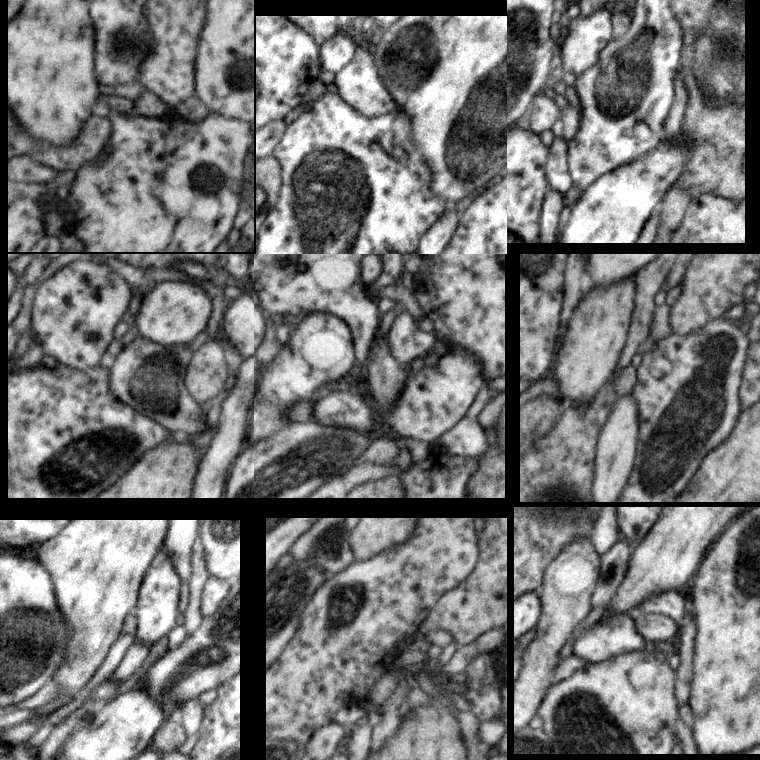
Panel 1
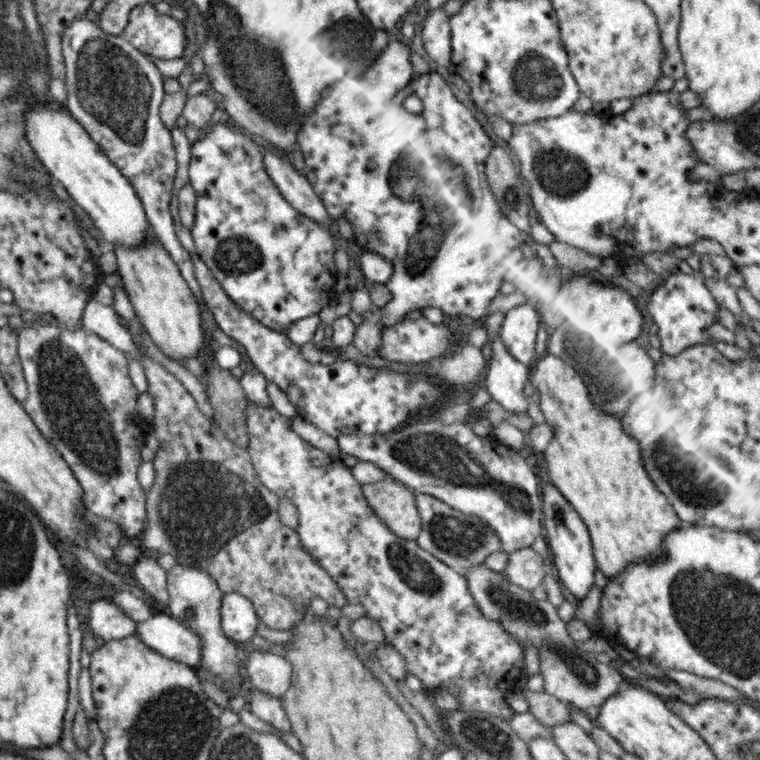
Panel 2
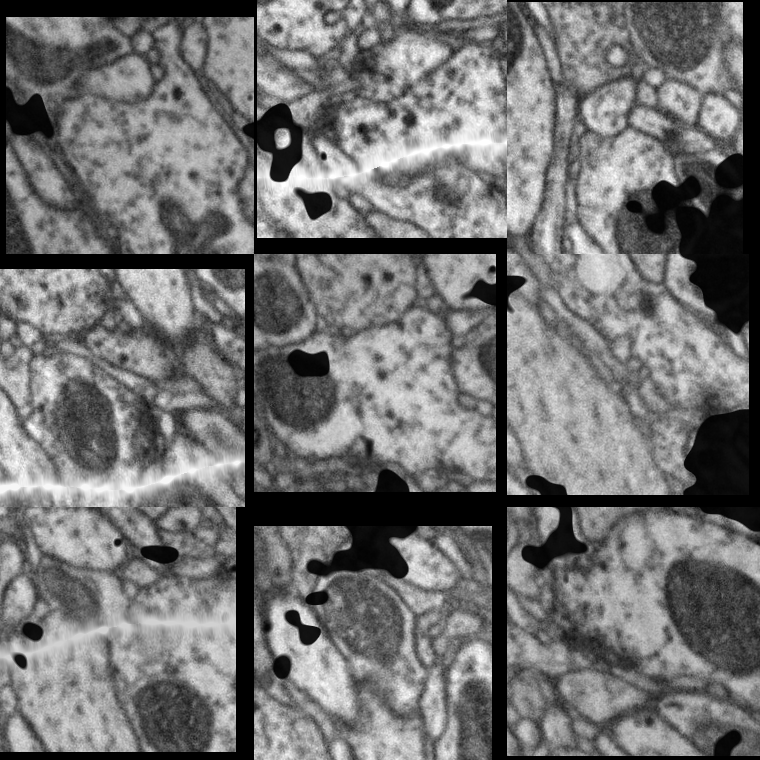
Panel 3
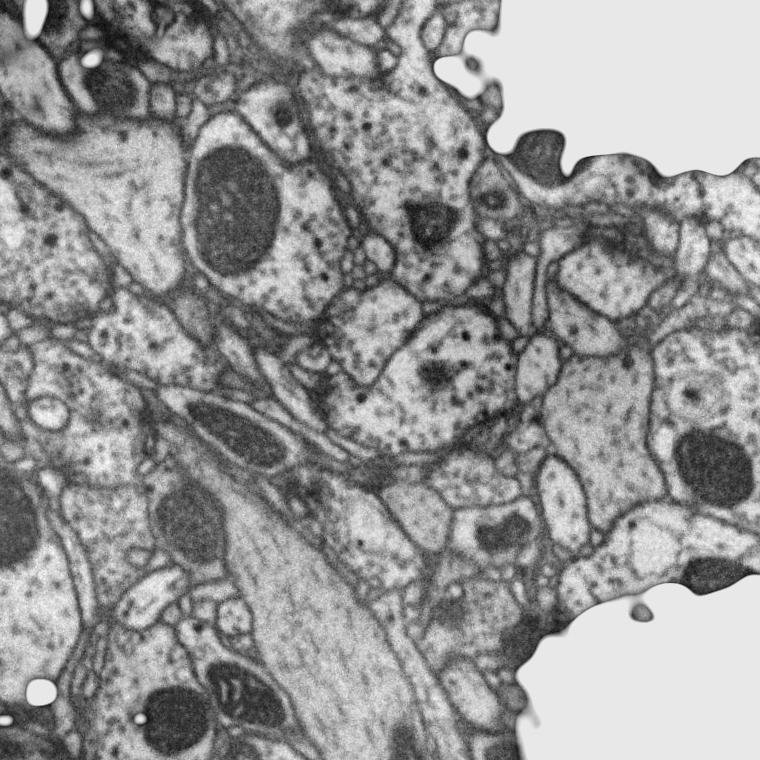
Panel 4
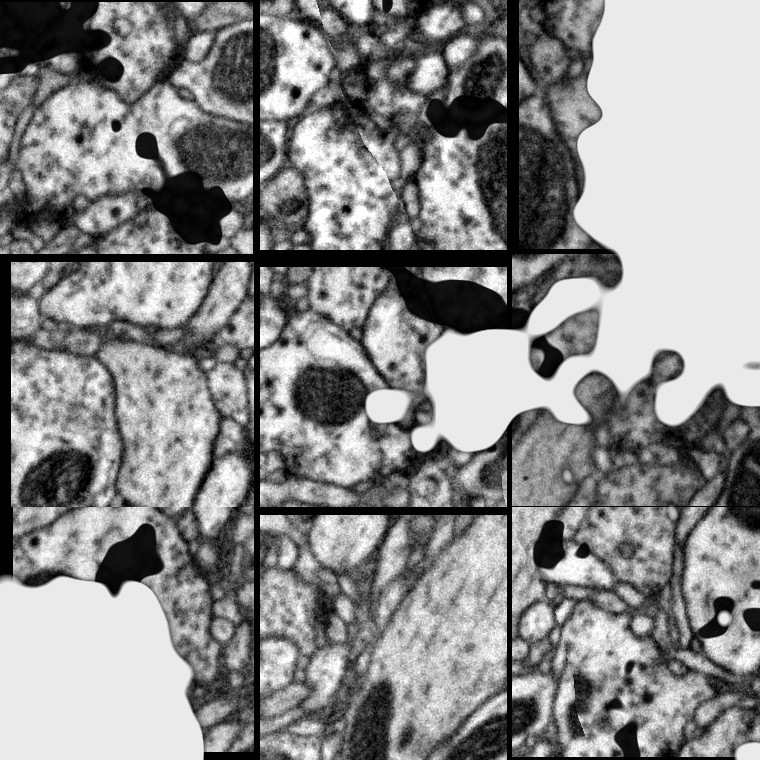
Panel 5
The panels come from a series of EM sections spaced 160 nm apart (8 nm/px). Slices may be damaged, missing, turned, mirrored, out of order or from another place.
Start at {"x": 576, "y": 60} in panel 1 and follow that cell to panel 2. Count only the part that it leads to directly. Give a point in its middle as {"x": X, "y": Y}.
{"x": 155, "y": 34}

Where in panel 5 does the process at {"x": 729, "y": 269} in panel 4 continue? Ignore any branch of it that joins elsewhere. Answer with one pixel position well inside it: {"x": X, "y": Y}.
{"x": 67, "y": 237}

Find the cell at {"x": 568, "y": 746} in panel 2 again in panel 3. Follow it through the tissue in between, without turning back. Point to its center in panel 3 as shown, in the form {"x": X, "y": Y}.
{"x": 554, "y": 725}

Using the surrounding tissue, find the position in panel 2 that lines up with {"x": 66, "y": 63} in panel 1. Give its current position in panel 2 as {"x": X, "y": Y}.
{"x": 706, "y": 70}

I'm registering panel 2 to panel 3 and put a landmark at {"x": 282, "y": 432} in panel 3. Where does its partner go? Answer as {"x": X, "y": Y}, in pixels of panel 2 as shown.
{"x": 542, "y": 200}

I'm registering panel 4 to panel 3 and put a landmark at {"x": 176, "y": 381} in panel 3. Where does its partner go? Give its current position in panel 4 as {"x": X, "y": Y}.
{"x": 175, "y": 367}

